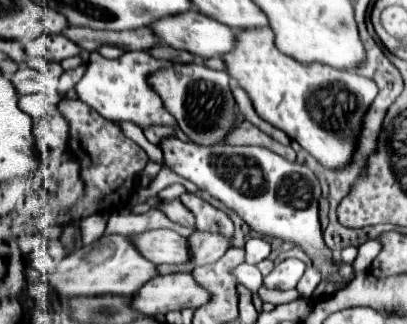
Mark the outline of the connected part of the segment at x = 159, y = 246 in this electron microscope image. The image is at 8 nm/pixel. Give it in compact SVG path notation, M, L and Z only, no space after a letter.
M170 229L146 231L134 235L134 243L138 243L138 251L146 255L152 263L166 263L166 265L186 265L192 259L192 249L188 239L178 235Z

